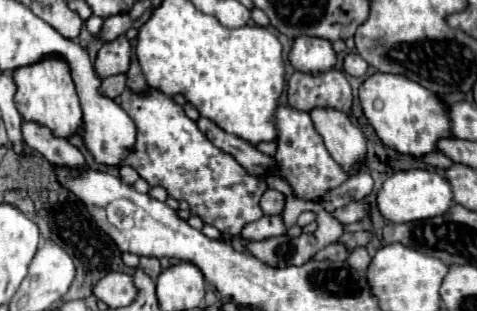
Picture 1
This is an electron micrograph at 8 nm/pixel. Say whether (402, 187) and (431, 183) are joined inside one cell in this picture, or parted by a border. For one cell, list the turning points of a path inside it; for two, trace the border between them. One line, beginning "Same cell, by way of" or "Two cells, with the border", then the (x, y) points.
Same cell, by way of (403, 193)

